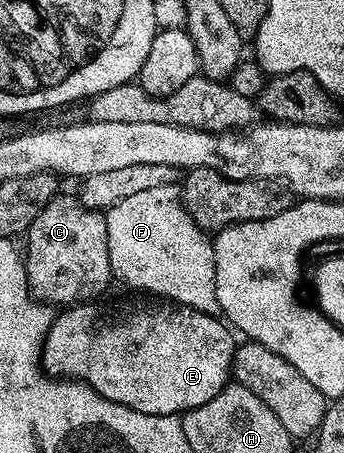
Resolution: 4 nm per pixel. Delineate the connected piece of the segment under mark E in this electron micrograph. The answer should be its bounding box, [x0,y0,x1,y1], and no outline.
[41,301,237,415]

